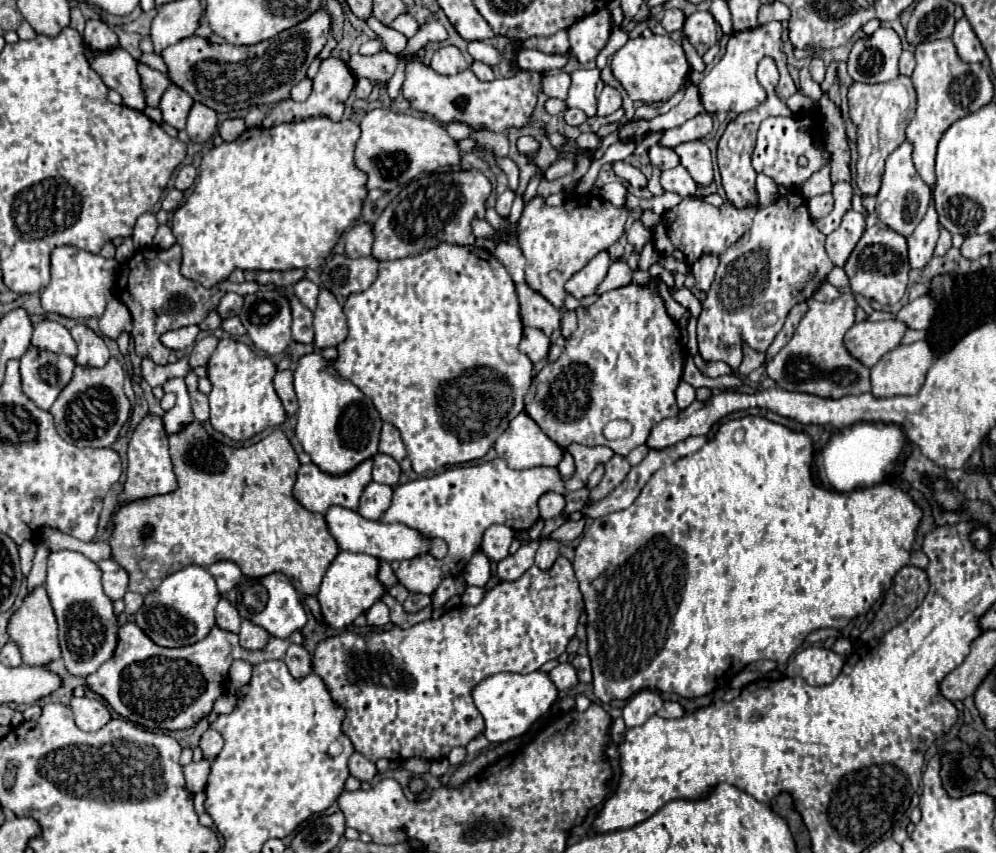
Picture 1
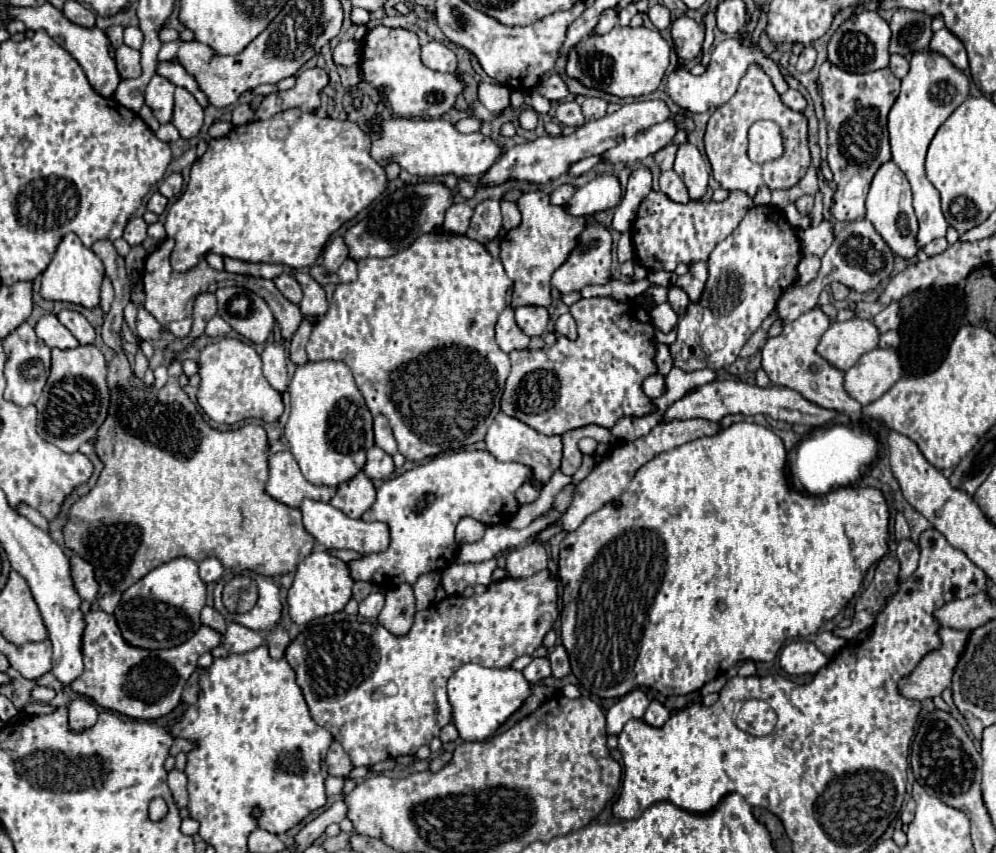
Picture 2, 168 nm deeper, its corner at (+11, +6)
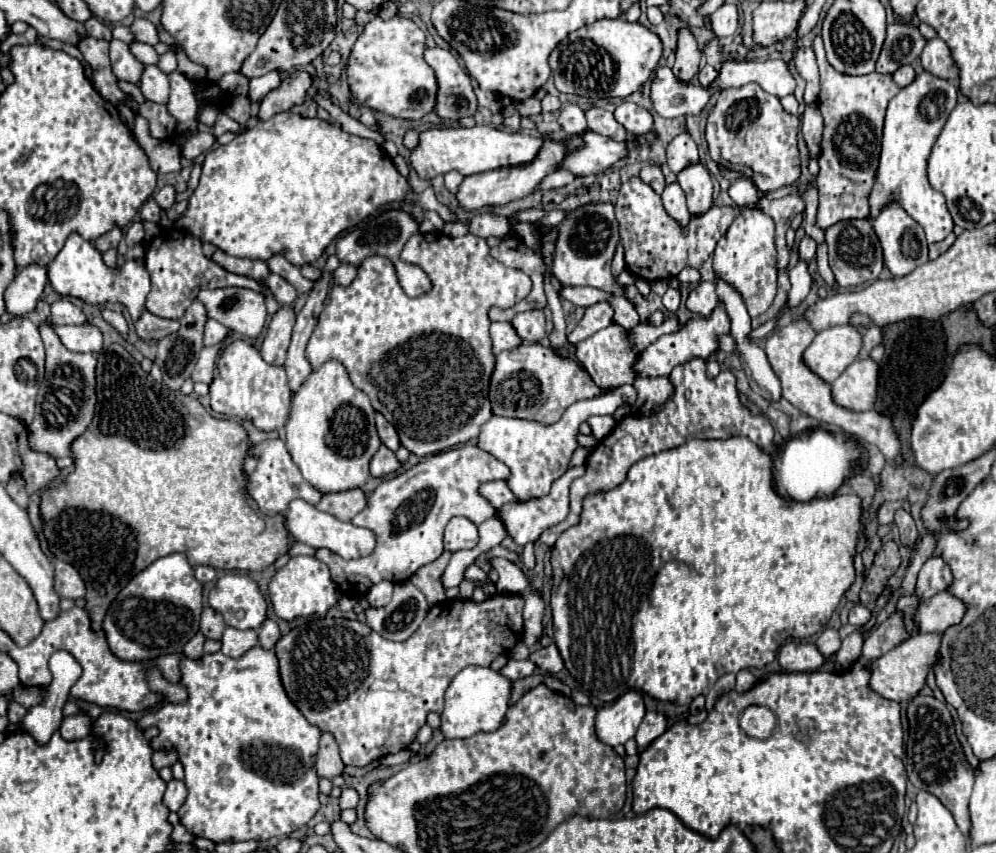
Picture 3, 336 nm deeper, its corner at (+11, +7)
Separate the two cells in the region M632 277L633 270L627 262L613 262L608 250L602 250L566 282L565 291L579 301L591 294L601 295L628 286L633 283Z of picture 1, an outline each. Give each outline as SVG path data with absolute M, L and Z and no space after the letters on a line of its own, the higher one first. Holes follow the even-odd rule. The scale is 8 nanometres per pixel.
M602 250L589 260L588 264L582 270L576 272L565 285L567 295L582 300L586 296L596 293L598 285L600 285L608 273L612 258L608 250Z
M612 262L606 278L604 278L603 282L598 285L595 294L601 295L610 290L617 290L617 288L628 286L628 284L633 283L632 277L633 270L628 267L627 262Z

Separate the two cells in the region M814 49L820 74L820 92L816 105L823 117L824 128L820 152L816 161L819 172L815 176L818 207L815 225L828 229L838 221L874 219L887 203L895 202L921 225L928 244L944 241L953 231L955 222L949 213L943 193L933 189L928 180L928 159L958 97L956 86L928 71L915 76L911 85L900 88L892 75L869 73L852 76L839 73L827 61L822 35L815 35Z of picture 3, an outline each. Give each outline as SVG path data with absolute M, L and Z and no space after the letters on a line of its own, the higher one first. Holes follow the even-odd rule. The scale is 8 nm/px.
M815 35L811 46L820 74L816 105L824 121L820 152L816 158L819 172L814 177L818 190L815 225L824 230L838 221L870 218L868 195L879 163L886 110L900 87L892 75L874 72L852 76L835 71L827 61L822 35Z
M923 70L915 76L911 85L900 88L889 101L876 177L868 195L870 220L878 216L887 203L895 202L921 225L928 244L944 241L955 225L943 193L929 184L928 159L949 114L958 104L957 89L952 82Z

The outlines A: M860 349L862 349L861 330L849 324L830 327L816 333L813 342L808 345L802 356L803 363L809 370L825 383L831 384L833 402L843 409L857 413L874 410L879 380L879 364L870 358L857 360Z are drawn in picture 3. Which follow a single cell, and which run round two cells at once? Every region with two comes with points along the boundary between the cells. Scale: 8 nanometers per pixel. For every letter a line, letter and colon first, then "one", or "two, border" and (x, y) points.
A: two, border (856, 360), (843, 372), (831, 384)

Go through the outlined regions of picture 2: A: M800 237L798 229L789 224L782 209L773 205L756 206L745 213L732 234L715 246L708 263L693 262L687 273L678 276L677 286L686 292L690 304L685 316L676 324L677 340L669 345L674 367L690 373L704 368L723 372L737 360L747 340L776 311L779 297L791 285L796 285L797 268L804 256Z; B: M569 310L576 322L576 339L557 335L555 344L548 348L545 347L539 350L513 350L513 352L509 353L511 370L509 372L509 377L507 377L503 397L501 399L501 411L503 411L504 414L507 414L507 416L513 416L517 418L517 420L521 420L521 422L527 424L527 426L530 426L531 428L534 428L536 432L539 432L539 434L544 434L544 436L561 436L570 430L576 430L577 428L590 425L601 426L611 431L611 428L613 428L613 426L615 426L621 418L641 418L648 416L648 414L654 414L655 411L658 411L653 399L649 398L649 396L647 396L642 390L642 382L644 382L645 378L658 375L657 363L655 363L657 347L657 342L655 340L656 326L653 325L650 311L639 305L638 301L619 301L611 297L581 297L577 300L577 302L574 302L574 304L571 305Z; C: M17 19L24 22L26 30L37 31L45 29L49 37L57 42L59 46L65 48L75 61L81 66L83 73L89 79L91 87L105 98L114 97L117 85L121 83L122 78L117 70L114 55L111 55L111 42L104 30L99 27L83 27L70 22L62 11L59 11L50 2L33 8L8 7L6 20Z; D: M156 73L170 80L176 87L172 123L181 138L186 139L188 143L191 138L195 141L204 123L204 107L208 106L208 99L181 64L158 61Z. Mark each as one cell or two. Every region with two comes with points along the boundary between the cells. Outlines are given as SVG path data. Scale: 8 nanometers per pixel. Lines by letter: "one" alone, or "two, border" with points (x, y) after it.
A: two, border (708, 263), (707, 276), (702, 292), (696, 301), (690, 302)
B: one
C: one
D: two, border (176, 87), (182, 85), (203, 107)

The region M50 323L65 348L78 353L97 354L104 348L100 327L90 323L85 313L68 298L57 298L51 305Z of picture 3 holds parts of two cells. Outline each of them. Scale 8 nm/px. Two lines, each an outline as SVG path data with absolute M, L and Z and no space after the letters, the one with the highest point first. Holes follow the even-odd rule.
M57 298L51 305L50 323L52 326L80 325L88 321L85 313L73 305L68 298Z
M89 320L80 325L55 325L54 330L70 351L97 354L104 348L103 332Z

